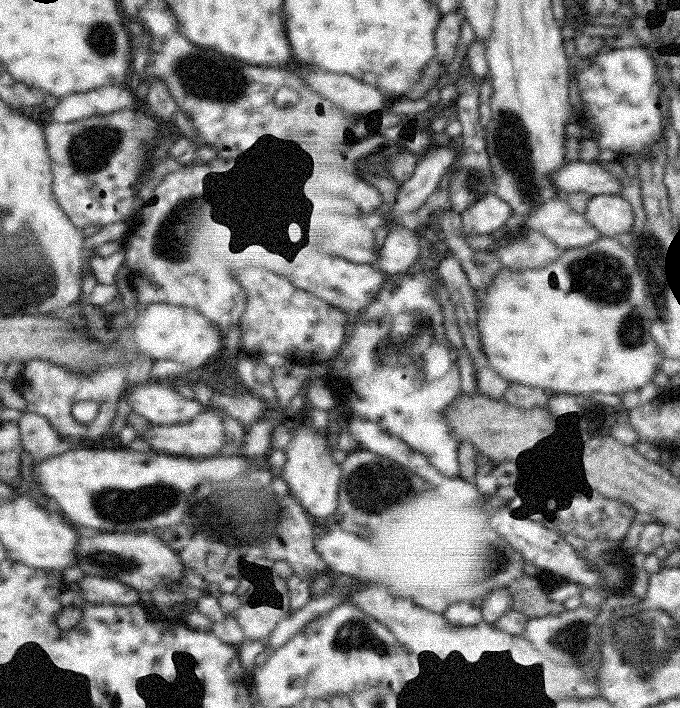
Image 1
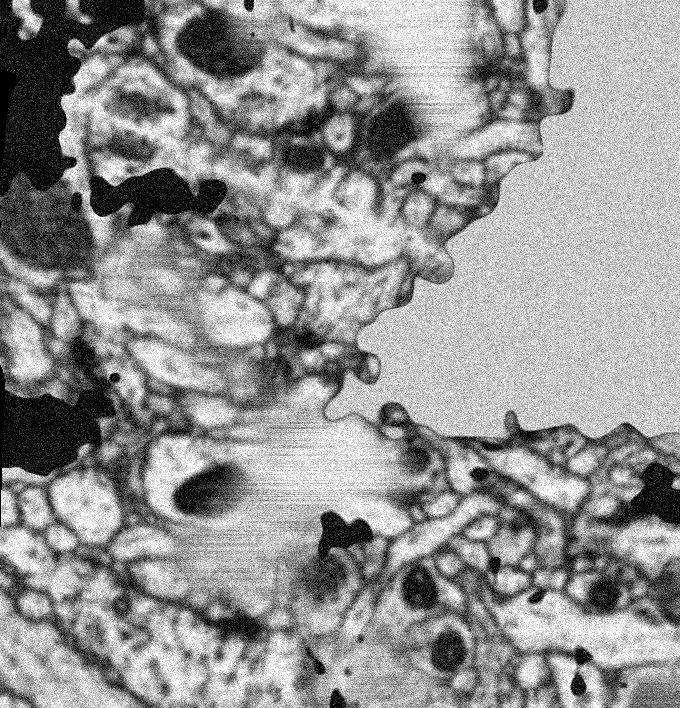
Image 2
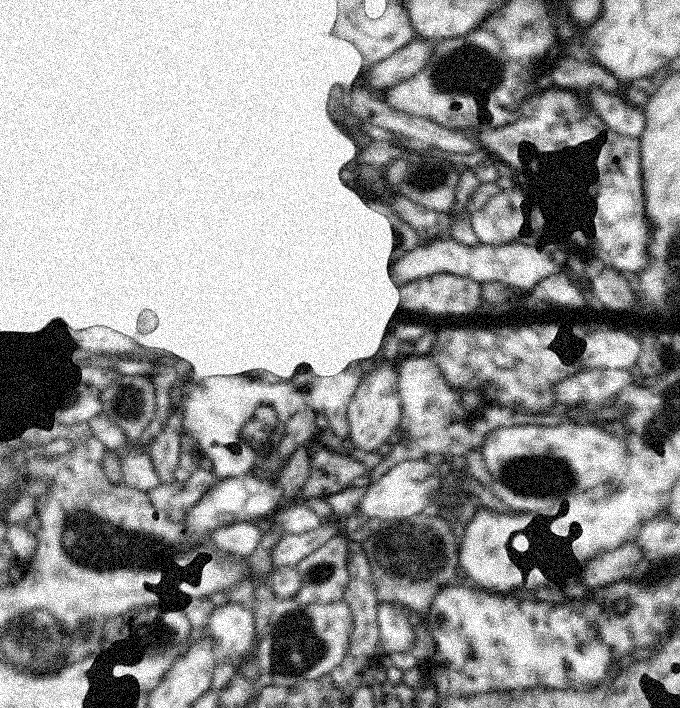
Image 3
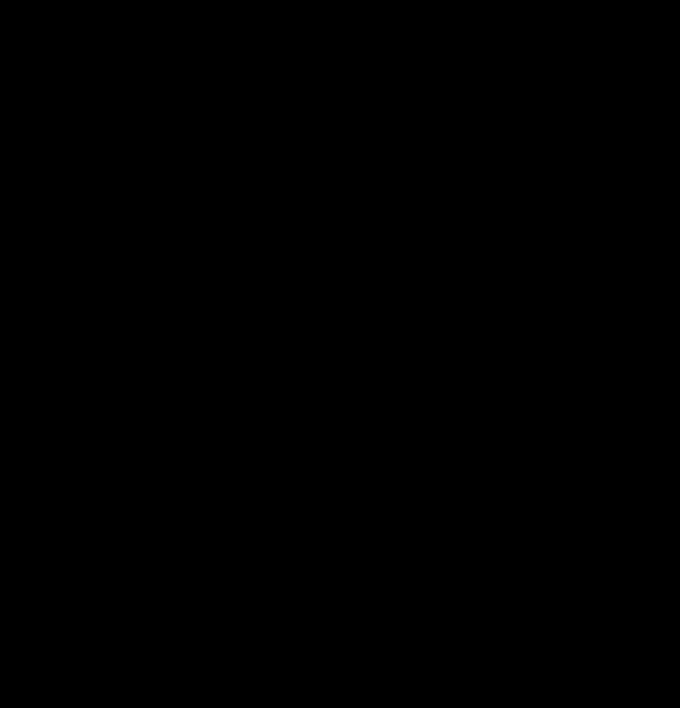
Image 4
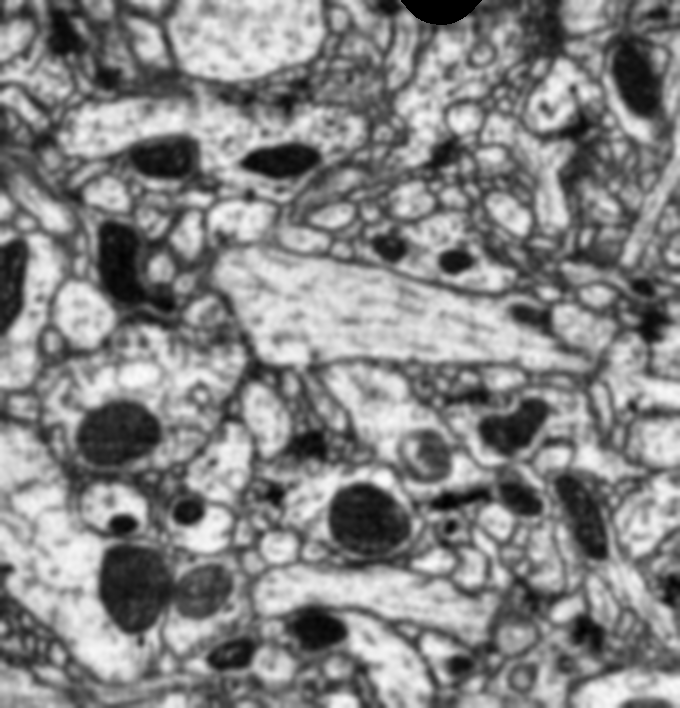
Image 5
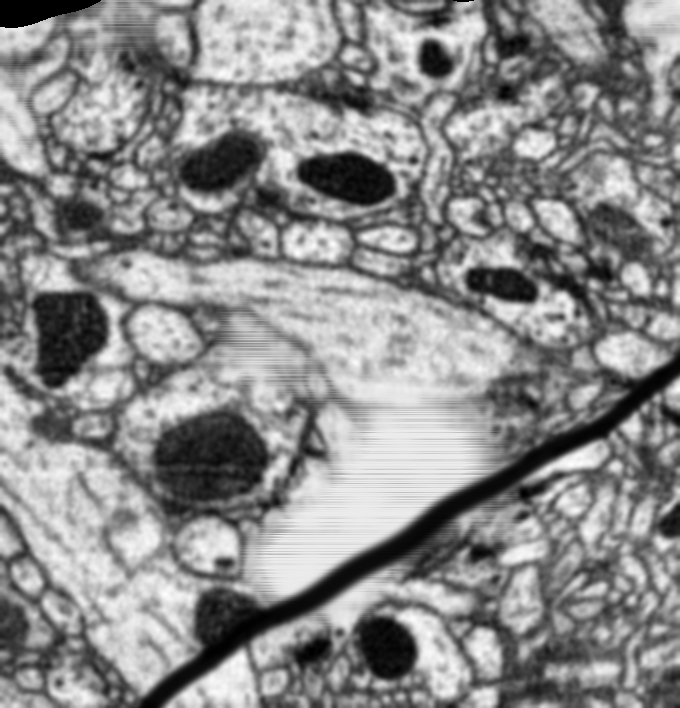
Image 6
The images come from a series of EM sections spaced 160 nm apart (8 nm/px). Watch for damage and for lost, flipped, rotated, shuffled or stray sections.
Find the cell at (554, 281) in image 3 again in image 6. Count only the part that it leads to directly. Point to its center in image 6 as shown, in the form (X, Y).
(72, 351)

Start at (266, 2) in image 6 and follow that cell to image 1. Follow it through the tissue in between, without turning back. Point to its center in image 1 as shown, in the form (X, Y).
(357, 15)

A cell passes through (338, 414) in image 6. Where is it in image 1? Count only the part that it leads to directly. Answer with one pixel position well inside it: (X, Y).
(314, 478)

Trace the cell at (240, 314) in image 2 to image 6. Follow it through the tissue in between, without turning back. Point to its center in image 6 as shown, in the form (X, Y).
(165, 337)

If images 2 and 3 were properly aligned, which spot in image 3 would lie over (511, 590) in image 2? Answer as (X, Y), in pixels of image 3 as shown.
(220, 616)

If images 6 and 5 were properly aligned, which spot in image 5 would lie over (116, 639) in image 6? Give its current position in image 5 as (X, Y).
(26, 581)

